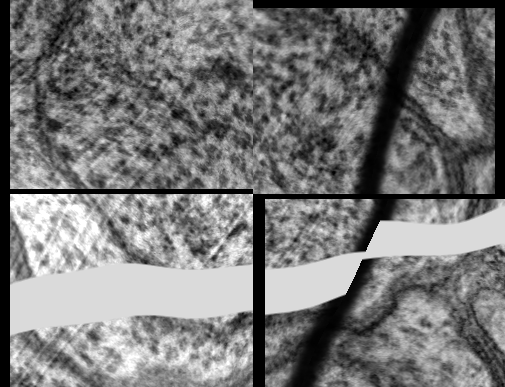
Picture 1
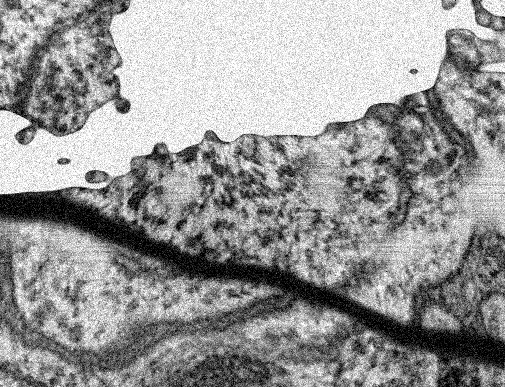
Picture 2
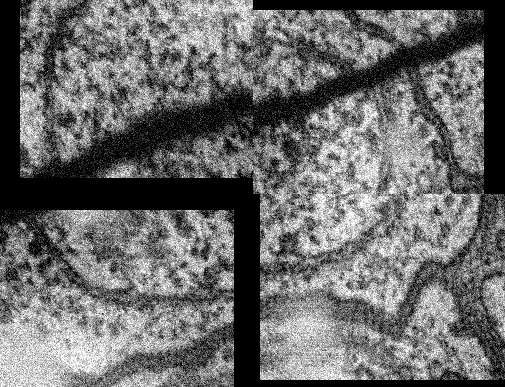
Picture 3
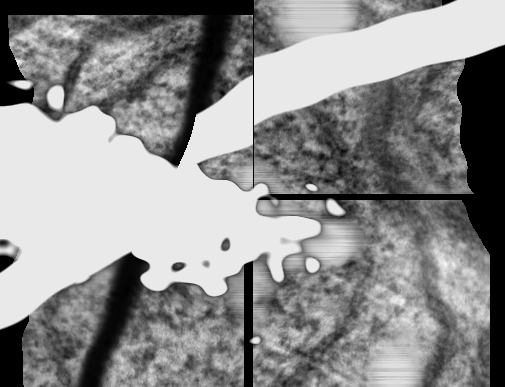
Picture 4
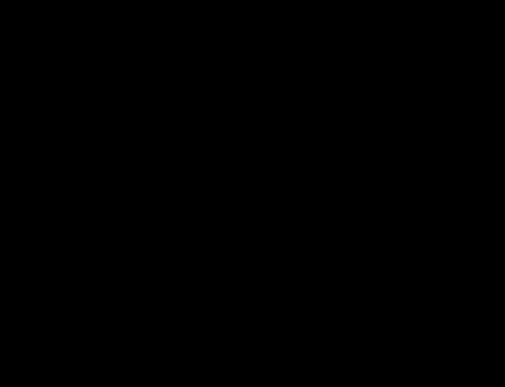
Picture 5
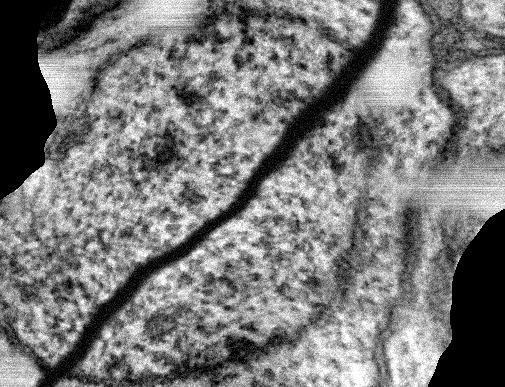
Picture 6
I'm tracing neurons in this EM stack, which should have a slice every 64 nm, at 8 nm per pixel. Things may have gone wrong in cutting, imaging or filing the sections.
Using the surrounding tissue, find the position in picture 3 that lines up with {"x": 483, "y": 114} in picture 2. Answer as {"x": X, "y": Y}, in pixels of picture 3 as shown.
{"x": 455, "y": 94}

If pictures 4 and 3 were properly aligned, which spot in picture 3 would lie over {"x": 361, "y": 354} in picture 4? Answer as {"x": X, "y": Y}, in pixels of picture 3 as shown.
{"x": 63, "y": 309}

